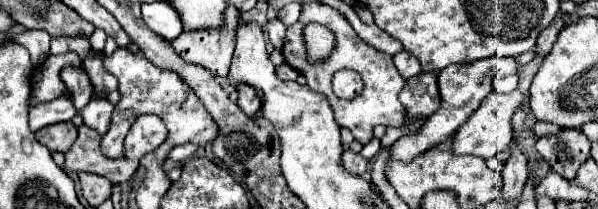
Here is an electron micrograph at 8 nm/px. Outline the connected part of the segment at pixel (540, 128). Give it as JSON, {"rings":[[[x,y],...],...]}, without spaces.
{"rings":[[[536,122],[534,128],[532,128],[532,132],[534,132],[536,138],[542,138],[542,136],[546,136],[546,134],[556,134],[556,132],[560,132],[560,130],[562,130],[560,126],[550,124],[550,122]]]}

